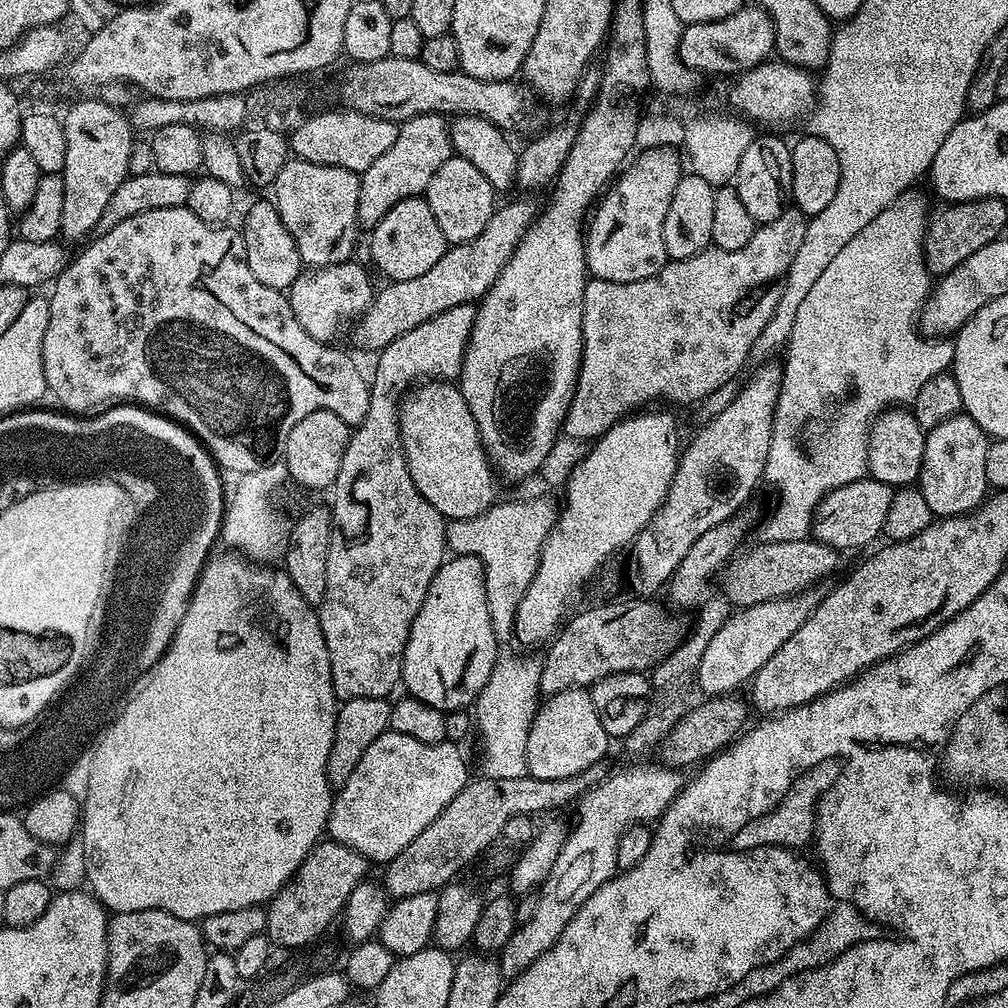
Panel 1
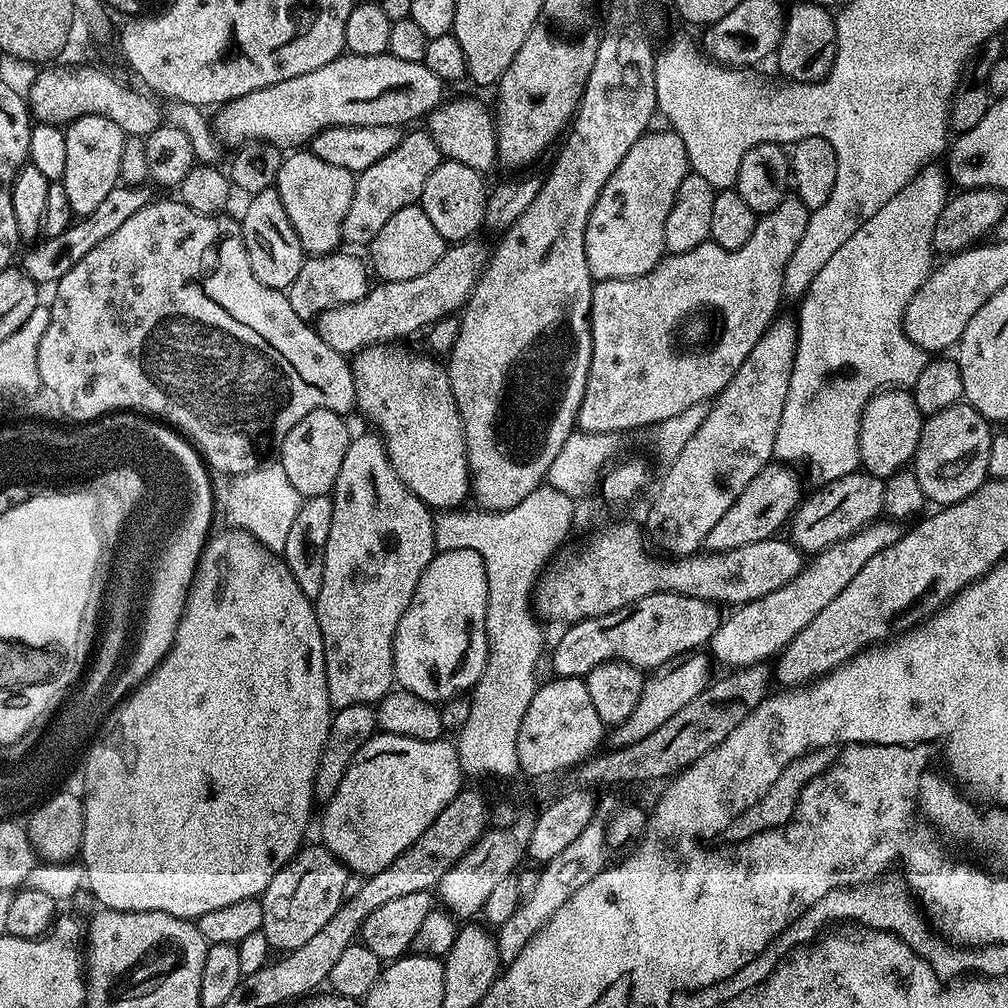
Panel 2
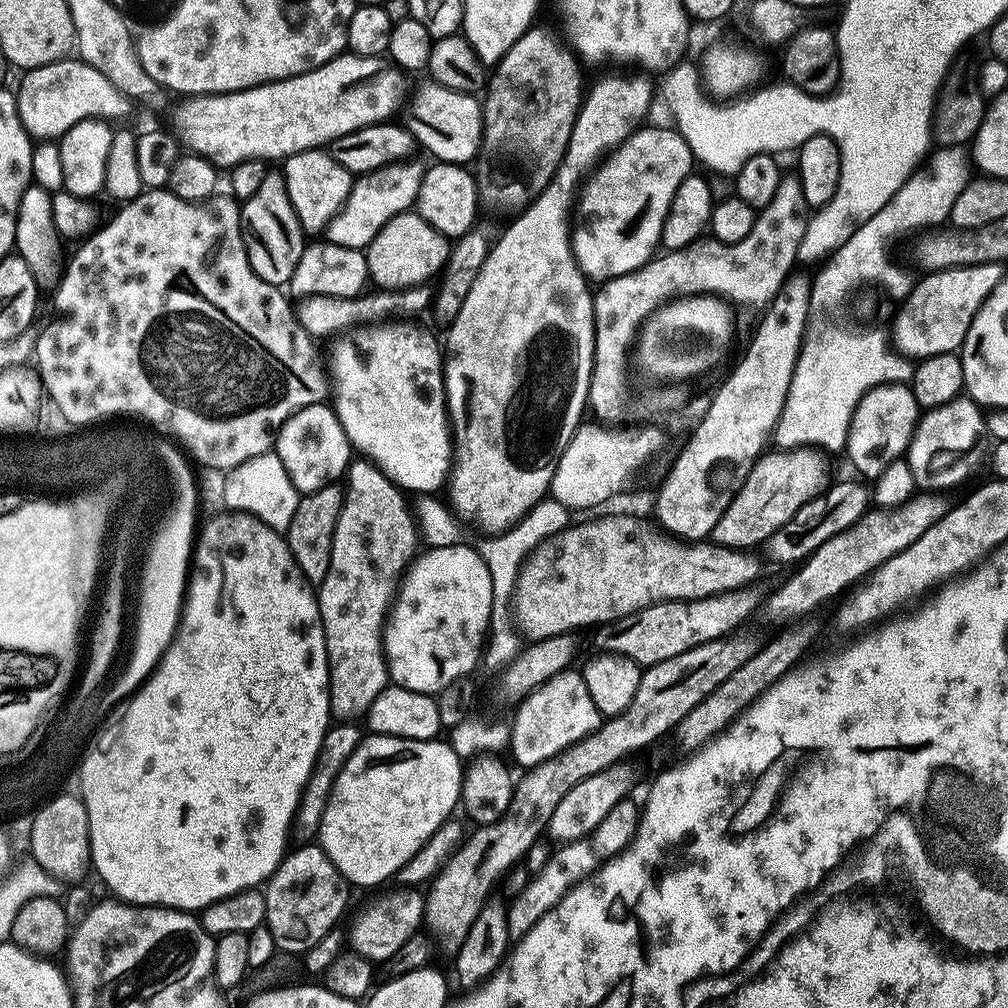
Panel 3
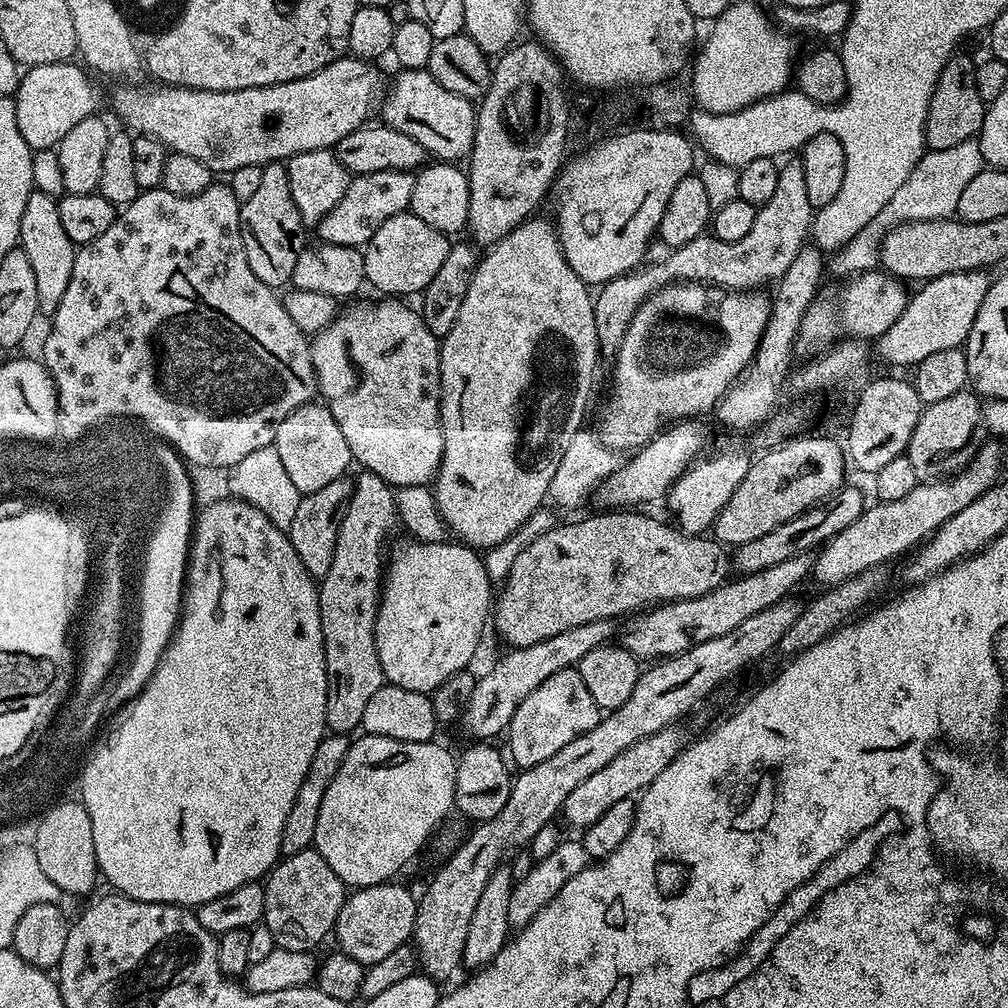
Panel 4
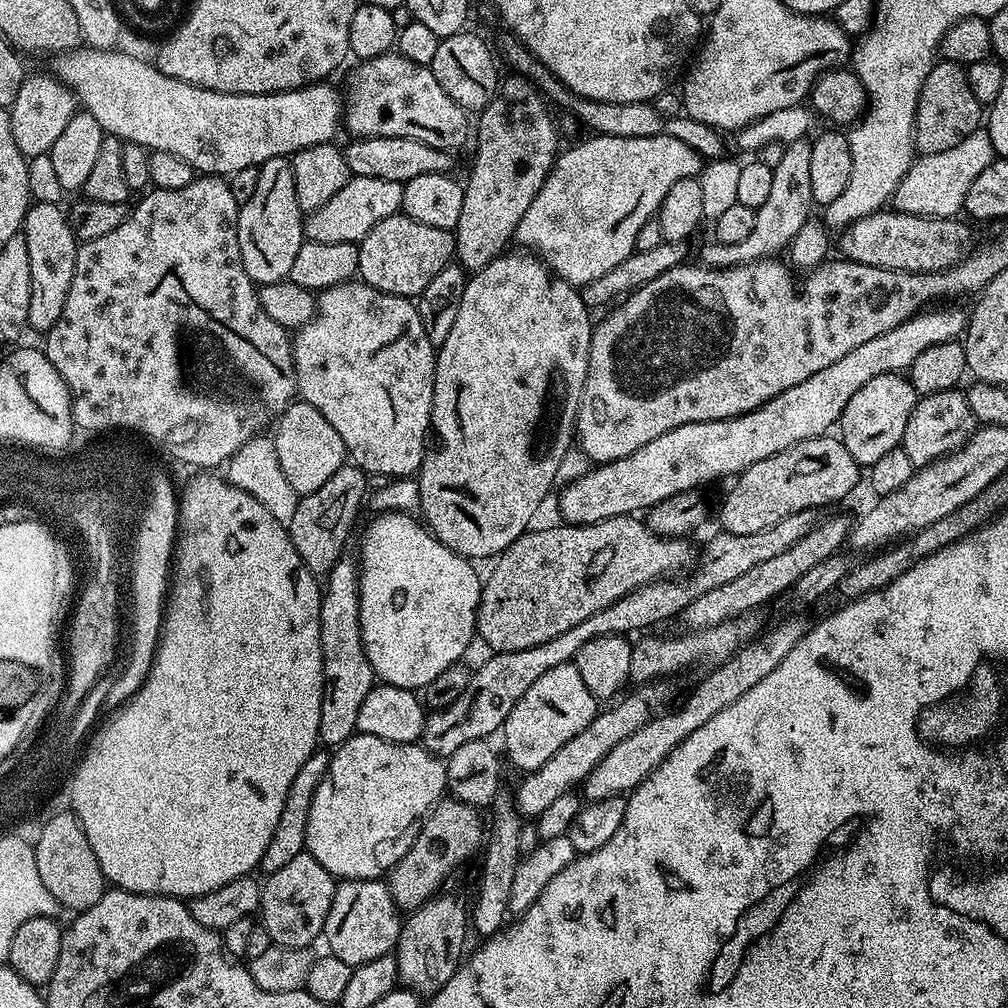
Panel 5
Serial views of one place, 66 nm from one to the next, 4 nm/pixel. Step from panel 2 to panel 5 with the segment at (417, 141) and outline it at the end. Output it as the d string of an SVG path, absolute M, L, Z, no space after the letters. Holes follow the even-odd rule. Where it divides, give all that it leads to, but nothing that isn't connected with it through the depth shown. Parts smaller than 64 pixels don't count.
M353 176L320 208L307 213L304 218L305 241L350 242L355 244L364 239L382 218L390 218L400 212L403 183L390 178L366 178Z

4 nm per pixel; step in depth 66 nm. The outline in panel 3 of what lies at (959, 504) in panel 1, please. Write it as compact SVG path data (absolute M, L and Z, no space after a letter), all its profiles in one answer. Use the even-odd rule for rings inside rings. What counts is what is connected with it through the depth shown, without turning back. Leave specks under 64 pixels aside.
M958 395L942 406L927 409L916 422L906 453L915 487L920 490L944 490L940 488L952 488L962 483L964 476L975 470L980 460L976 451L983 446L987 436L985 413L981 405L967 395Z

